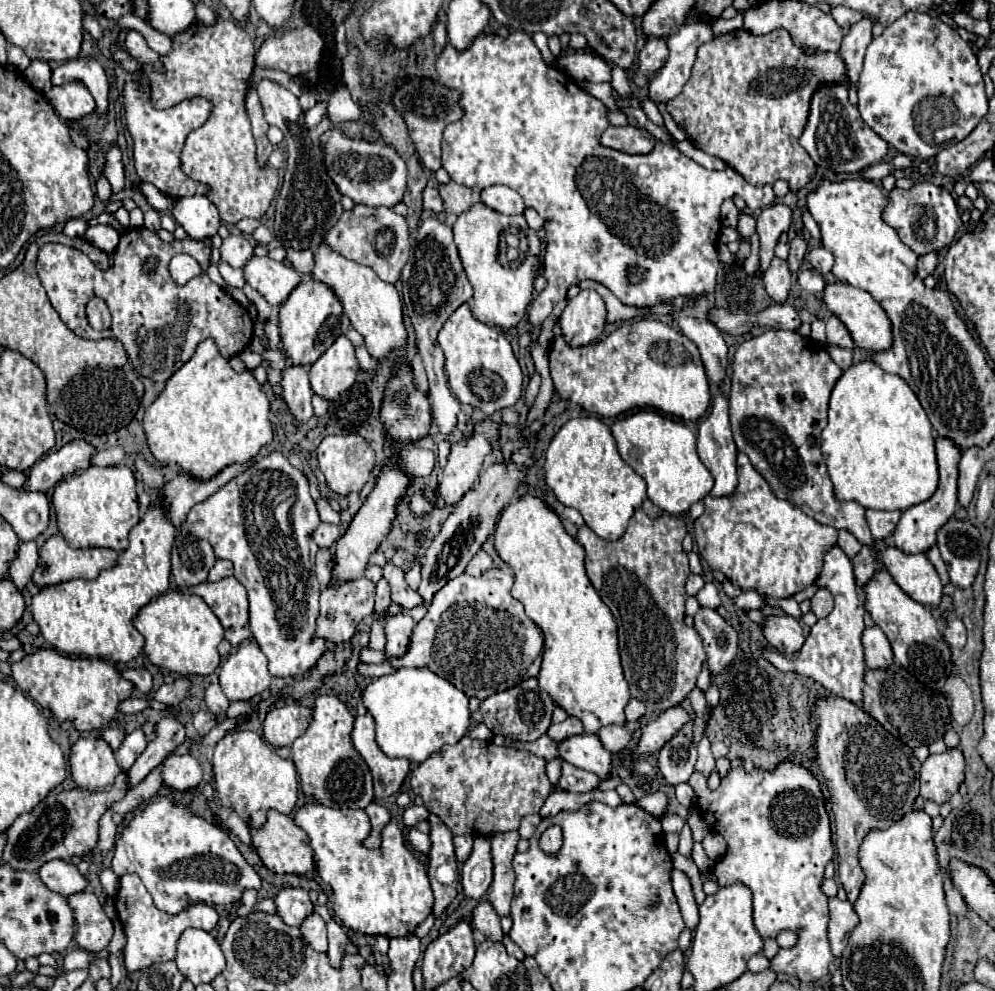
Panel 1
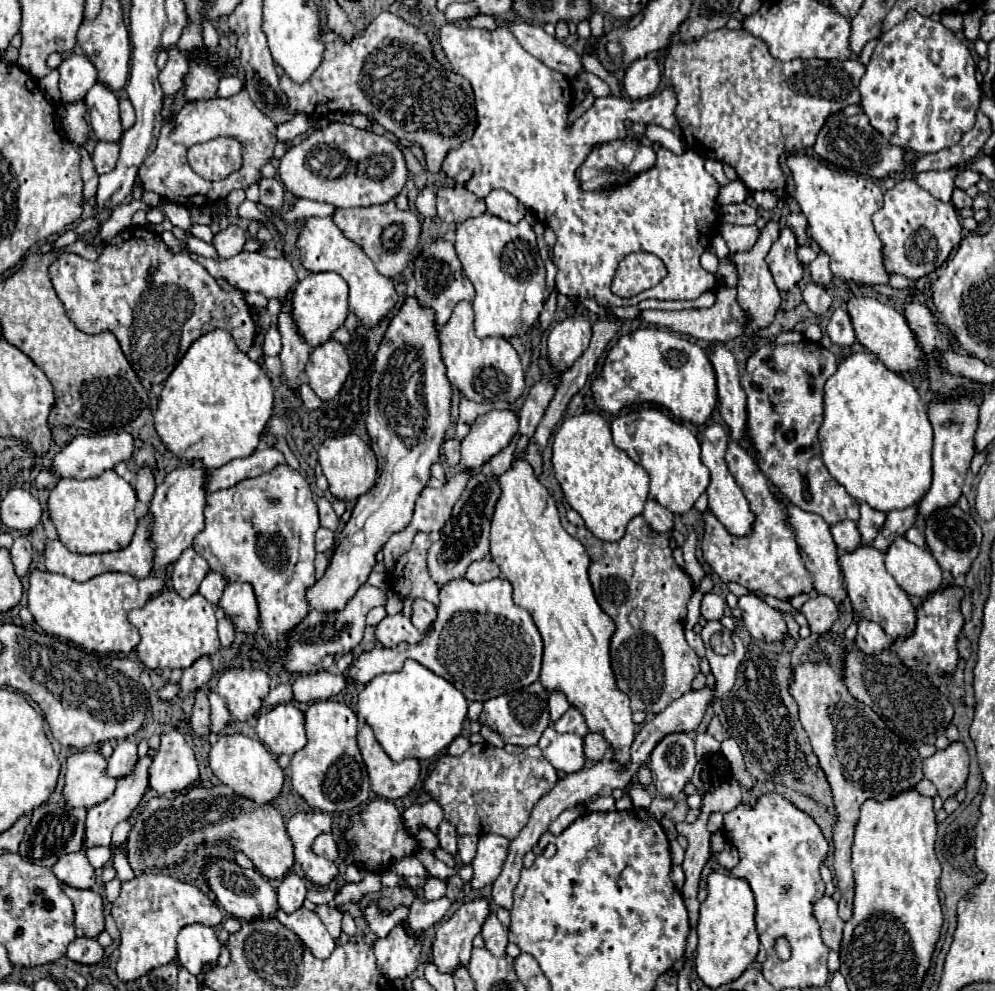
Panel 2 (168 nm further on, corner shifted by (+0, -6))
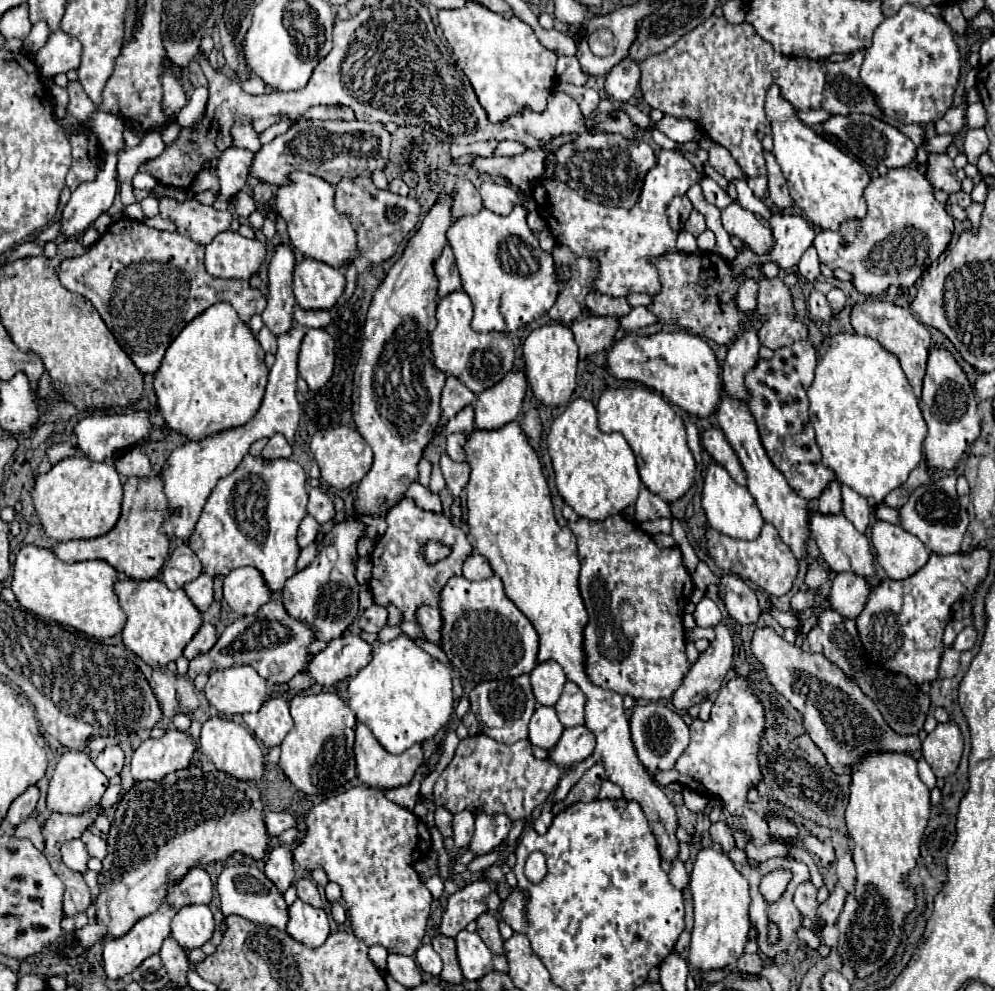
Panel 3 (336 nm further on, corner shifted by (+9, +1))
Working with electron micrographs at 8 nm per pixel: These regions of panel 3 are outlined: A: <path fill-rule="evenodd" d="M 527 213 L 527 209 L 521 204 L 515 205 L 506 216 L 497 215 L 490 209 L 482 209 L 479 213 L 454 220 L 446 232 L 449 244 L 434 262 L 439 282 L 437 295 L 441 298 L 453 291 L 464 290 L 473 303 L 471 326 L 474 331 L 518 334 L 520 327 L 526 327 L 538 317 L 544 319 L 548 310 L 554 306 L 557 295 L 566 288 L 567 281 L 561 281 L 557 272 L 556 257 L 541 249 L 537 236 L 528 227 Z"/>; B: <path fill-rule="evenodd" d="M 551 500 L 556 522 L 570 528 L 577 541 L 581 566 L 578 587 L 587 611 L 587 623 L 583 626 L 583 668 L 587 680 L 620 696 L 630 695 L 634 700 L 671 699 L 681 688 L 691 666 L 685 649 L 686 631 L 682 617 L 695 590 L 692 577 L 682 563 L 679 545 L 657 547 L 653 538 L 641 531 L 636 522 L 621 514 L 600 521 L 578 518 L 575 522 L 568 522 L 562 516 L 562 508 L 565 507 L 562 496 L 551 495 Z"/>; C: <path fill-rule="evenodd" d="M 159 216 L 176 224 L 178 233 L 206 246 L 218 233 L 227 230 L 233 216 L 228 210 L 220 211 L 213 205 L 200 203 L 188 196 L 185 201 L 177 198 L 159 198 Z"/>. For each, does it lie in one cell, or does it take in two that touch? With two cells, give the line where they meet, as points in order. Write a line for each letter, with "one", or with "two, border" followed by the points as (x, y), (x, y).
A: two, border (449, 243), (455, 266), (463, 289)
B: one
C: one

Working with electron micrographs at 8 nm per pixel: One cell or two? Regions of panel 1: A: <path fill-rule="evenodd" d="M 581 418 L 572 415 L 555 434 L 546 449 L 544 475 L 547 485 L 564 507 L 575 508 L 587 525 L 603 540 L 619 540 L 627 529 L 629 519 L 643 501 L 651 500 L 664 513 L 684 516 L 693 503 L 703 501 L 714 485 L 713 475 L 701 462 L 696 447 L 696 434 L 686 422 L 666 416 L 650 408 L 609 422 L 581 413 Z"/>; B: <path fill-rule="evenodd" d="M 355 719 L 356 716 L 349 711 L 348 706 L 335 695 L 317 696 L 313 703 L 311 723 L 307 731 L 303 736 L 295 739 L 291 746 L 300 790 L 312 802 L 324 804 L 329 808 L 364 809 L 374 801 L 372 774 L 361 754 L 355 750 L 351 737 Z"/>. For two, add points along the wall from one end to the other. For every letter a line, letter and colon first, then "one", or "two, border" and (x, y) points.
A: two, border (610, 424), (610, 433), (614, 437), (618, 453), (643, 478), (645, 493), (648, 498)
B: one

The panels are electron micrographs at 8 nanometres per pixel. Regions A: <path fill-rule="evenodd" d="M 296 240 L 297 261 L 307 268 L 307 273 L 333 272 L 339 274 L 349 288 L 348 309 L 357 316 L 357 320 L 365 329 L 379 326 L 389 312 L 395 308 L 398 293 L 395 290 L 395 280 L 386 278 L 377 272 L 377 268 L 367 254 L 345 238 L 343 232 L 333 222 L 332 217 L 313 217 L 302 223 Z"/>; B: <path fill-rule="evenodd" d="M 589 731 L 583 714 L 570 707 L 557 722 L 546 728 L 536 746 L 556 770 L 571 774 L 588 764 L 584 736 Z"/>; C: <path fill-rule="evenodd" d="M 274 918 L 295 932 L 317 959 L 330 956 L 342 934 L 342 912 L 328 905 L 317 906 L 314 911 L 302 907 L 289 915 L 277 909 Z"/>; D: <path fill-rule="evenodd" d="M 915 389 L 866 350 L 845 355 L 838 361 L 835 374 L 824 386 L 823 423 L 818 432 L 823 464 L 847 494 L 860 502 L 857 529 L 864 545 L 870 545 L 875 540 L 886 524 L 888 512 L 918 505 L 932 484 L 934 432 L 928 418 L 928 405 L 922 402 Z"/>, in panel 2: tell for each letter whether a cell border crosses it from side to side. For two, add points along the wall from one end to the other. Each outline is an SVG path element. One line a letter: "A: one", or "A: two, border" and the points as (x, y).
A: one
B: two, border (551, 724), (558, 733), (569, 732), (583, 737)
C: two, border (314, 910), (329, 935), (335, 941)
D: two, border (860, 503), (864, 502), (885, 515)

